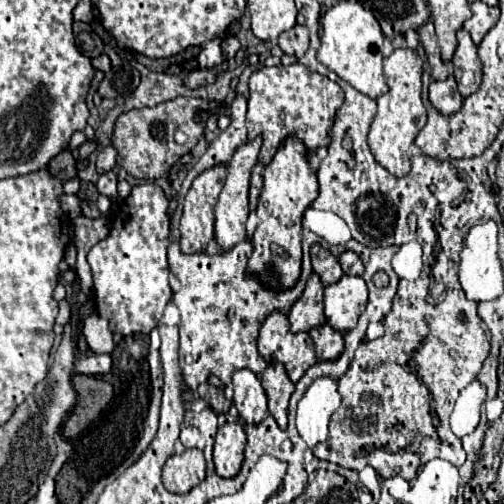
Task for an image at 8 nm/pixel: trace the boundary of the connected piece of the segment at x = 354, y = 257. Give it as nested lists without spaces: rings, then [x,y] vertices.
[[[353,251],[341,253],[339,263],[341,263],[341,269],[343,269],[345,275],[363,275],[363,271],[365,271],[365,267],[363,267],[359,255],[353,253]]]

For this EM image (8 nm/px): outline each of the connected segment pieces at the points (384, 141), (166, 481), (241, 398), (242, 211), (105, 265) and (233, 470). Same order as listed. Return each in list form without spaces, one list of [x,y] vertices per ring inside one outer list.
[[[395,49],[387,59],[383,59],[383,75],[389,85],[389,93],[377,99],[377,113],[369,129],[369,147],[379,165],[383,165],[391,175],[403,177],[409,173],[407,149],[425,125],[427,113],[421,101],[421,67],[423,61],[413,49]]]
[[[197,449],[173,455],[163,467],[163,485],[171,493],[187,493],[205,479],[205,457]]]
[[[237,371],[233,375],[233,403],[247,425],[259,425],[270,414],[267,395],[253,371]]]
[[[257,137],[253,143],[245,143],[241,145],[231,163],[227,165],[227,179],[223,185],[223,191],[219,195],[217,207],[215,207],[215,239],[219,249],[229,251],[233,249],[237,243],[241,243],[247,235],[245,235],[245,221],[249,215],[249,177],[251,177],[251,169],[257,163],[257,155],[261,149],[261,137]]]
[[[155,181],[135,185],[121,207],[121,213],[115,217],[109,237],[99,241],[87,253],[87,261],[93,269],[97,311],[103,319],[109,321],[111,331],[125,337],[135,333],[149,335],[163,317],[165,305],[173,299],[167,265],[167,207],[169,201]]]
[[[225,421],[215,439],[215,449],[213,449],[213,461],[215,461],[215,471],[219,477],[235,477],[241,469],[243,463],[243,449],[245,449],[247,437],[245,431],[239,423],[235,421]]]

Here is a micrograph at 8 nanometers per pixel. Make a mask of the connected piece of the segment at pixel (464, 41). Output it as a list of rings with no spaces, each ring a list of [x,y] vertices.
[[[461,29],[457,33],[457,41],[459,41],[459,47],[453,55],[455,79],[457,79],[457,85],[459,85],[459,93],[463,97],[469,97],[481,85],[481,77],[483,77],[481,61],[477,57],[477,47],[471,41],[471,35],[465,29]]]

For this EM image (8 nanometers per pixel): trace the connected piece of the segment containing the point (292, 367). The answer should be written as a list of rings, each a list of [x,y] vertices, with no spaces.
[[[277,311],[263,321],[257,345],[265,361],[279,361],[285,365],[293,383],[297,383],[303,373],[317,363],[311,337],[307,333],[293,335],[287,317]]]

